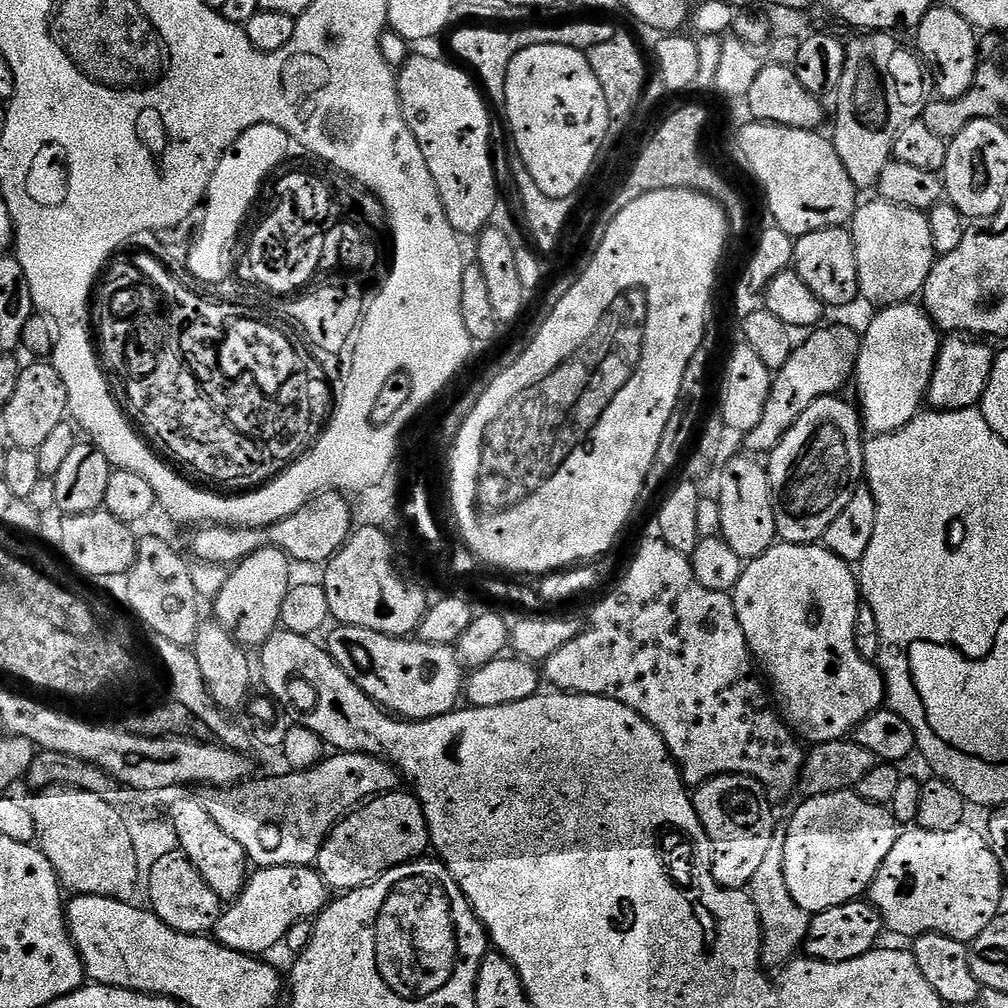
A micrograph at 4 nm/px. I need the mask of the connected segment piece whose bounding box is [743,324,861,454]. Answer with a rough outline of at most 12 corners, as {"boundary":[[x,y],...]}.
{"boundary":[[817,327],[772,377],[743,437],[771,454],[823,396],[853,379],[861,333]]}

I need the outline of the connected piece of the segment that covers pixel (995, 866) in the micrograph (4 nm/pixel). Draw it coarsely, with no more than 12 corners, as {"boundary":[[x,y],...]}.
{"boundary":[[901,831],[870,889],[889,933],[971,945],[1001,915],[987,835]]}

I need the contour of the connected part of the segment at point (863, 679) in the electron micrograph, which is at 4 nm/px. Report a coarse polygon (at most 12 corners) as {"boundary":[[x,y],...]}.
{"boundary":[[777,542],[730,595],[801,741],[886,700],[853,565]]}

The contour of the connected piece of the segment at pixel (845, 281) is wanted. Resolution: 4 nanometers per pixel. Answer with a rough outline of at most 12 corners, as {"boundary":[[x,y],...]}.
{"boundary":[[847,227],[796,240],[794,271],[825,306],[860,296]]}

